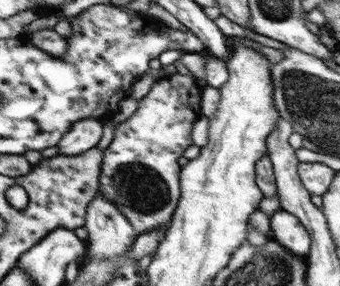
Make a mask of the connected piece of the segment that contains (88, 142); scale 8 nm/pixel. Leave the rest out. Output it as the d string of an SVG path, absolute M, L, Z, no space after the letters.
M81 119L74 128L63 135L58 143L58 151L62 155L80 155L92 147L97 147L103 134L101 119Z

